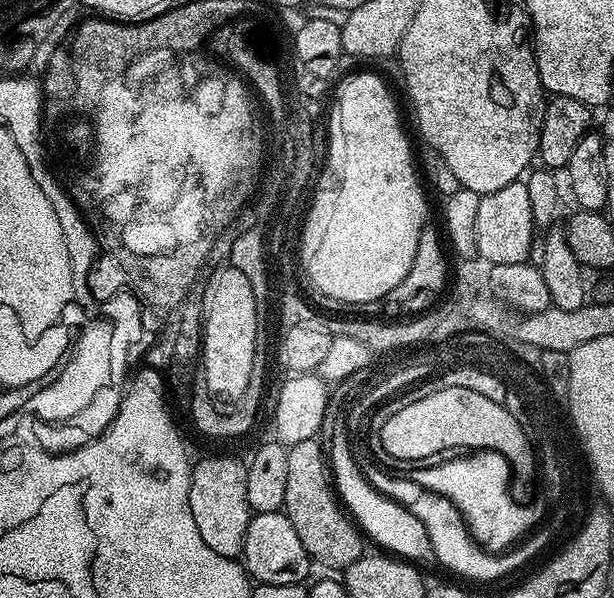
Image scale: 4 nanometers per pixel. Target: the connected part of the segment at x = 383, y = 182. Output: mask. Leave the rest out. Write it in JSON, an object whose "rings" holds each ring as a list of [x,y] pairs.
{"rings":[[[352,71],[339,78],[326,138],[326,144],[334,154],[331,172],[335,173],[336,181],[330,191],[322,195],[322,203],[316,205],[314,216],[318,220],[314,227],[301,232],[300,261],[302,273],[312,273],[307,284],[316,288],[313,290],[319,296],[332,293],[332,297],[348,297],[348,301],[356,301],[364,307],[368,301],[381,302],[398,283],[402,283],[402,279],[406,279],[406,271],[410,271],[410,263],[414,263],[414,251],[418,251],[418,239],[429,217],[428,201],[420,186],[421,174],[417,162],[416,165],[412,162],[412,149],[408,146],[396,101],[388,90],[389,82],[376,73],[358,72]]]}

